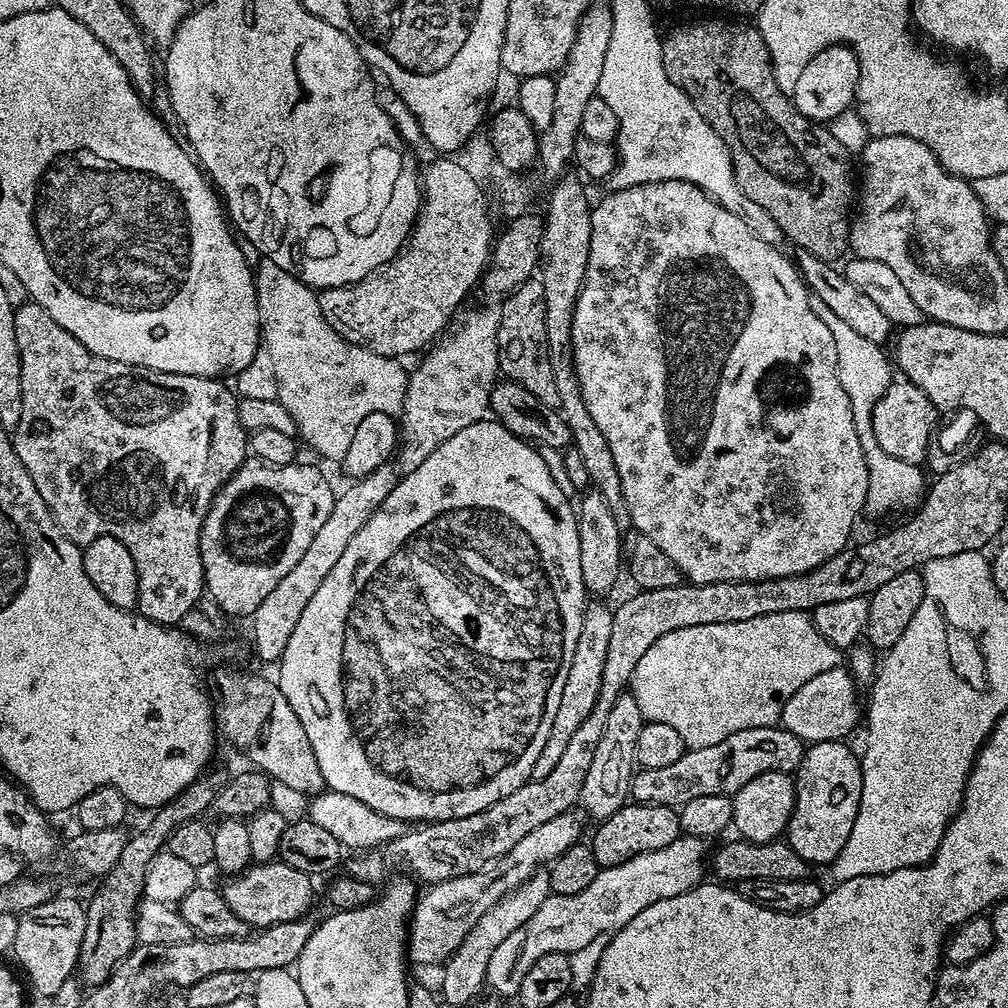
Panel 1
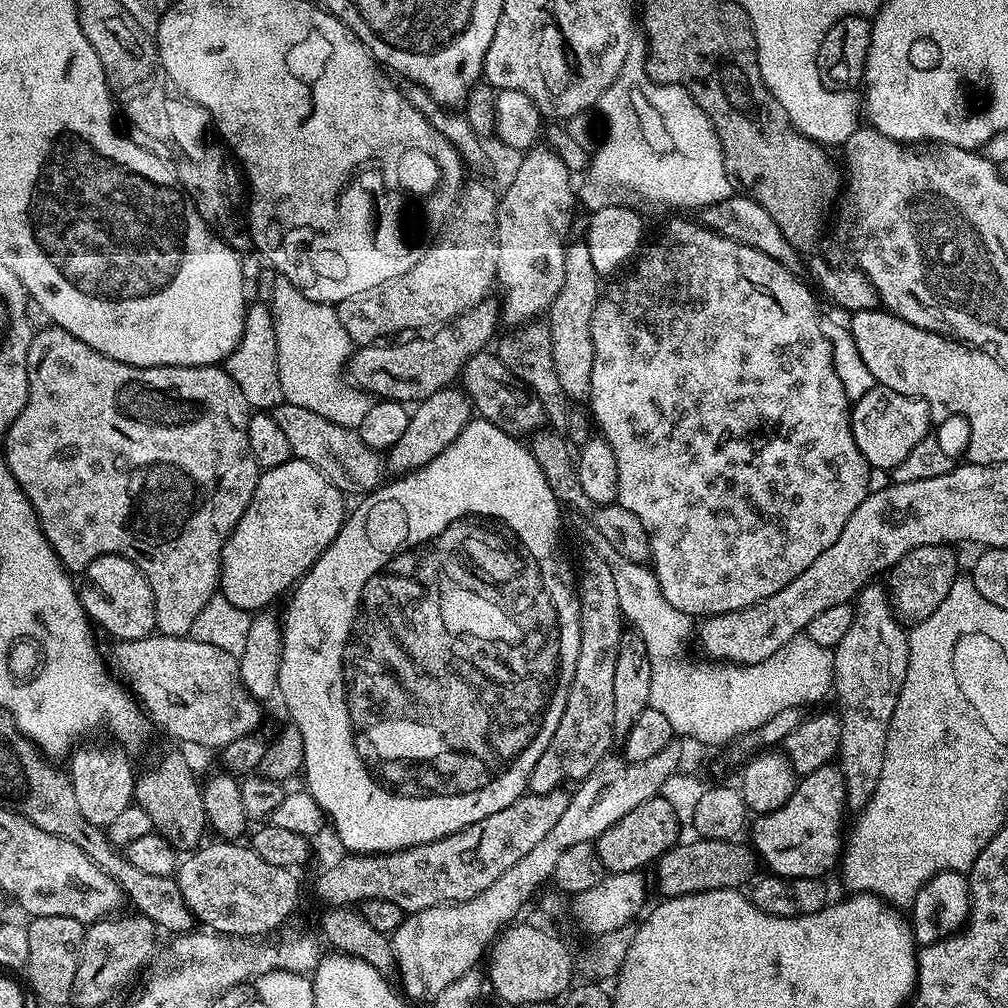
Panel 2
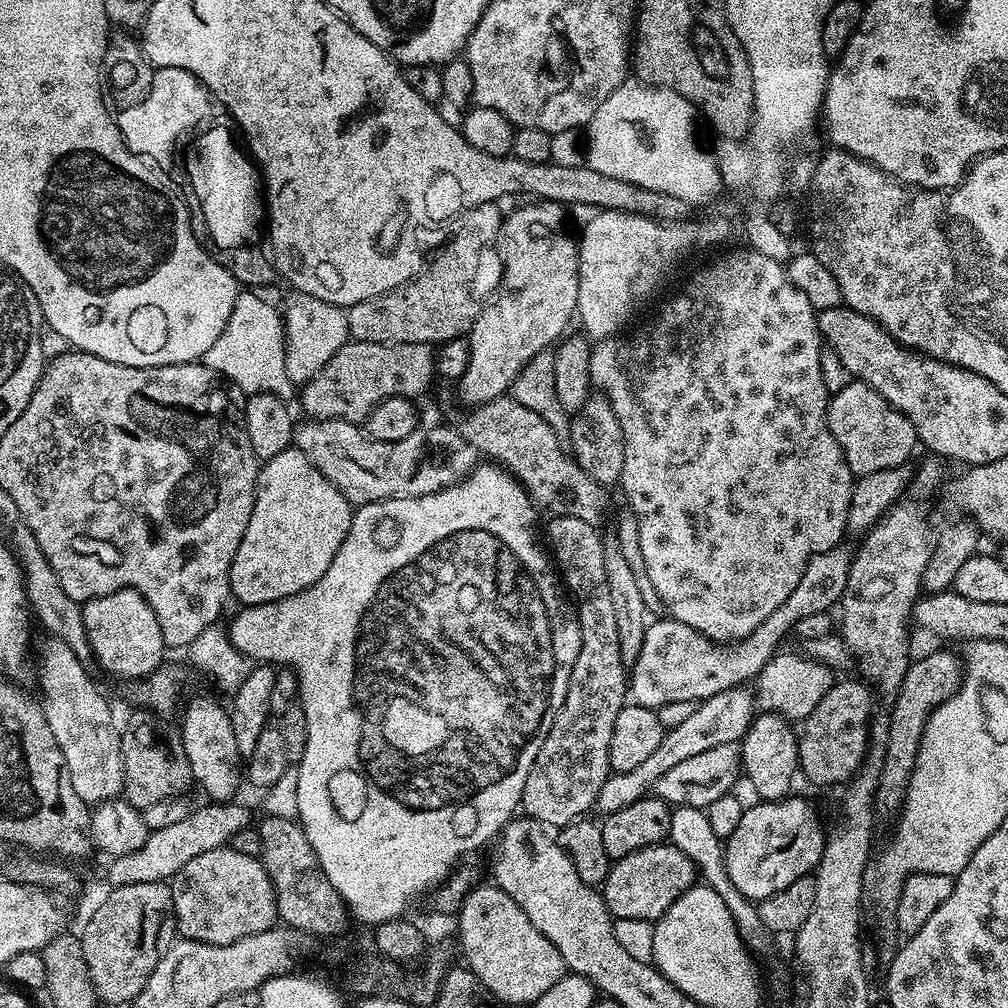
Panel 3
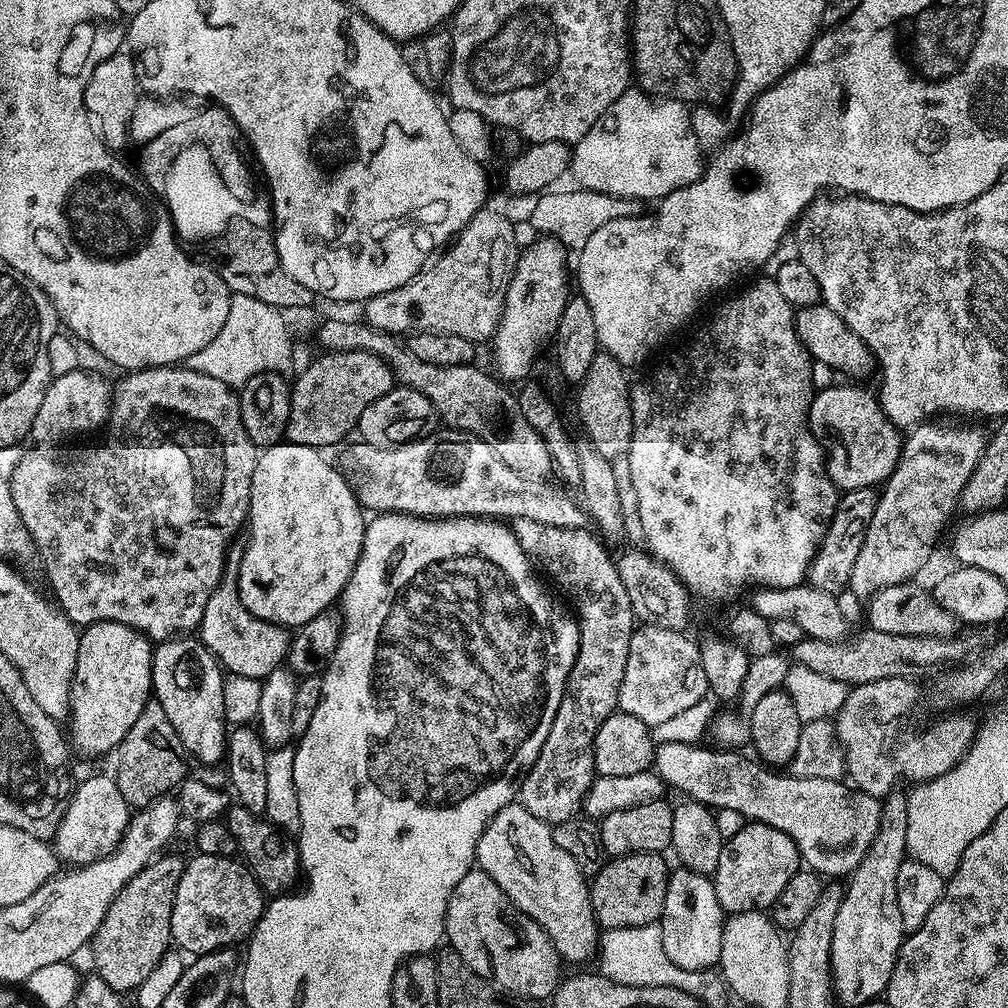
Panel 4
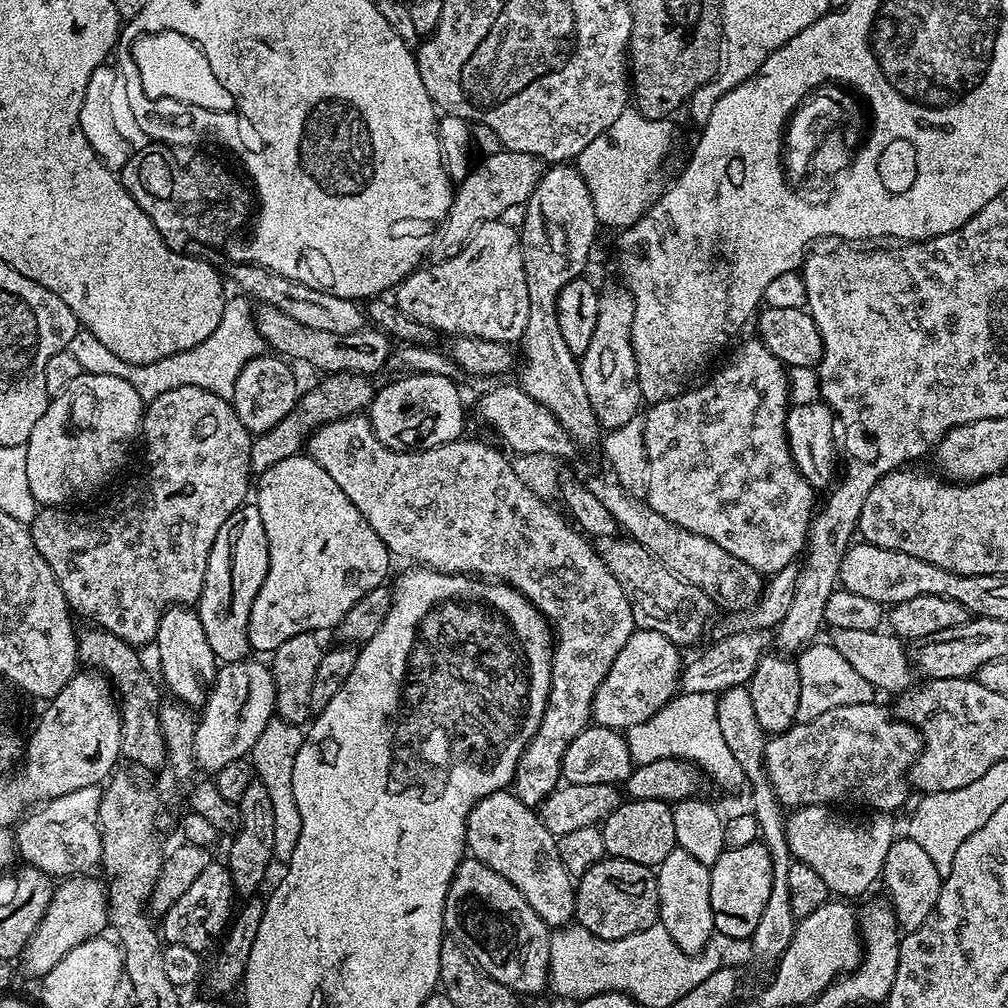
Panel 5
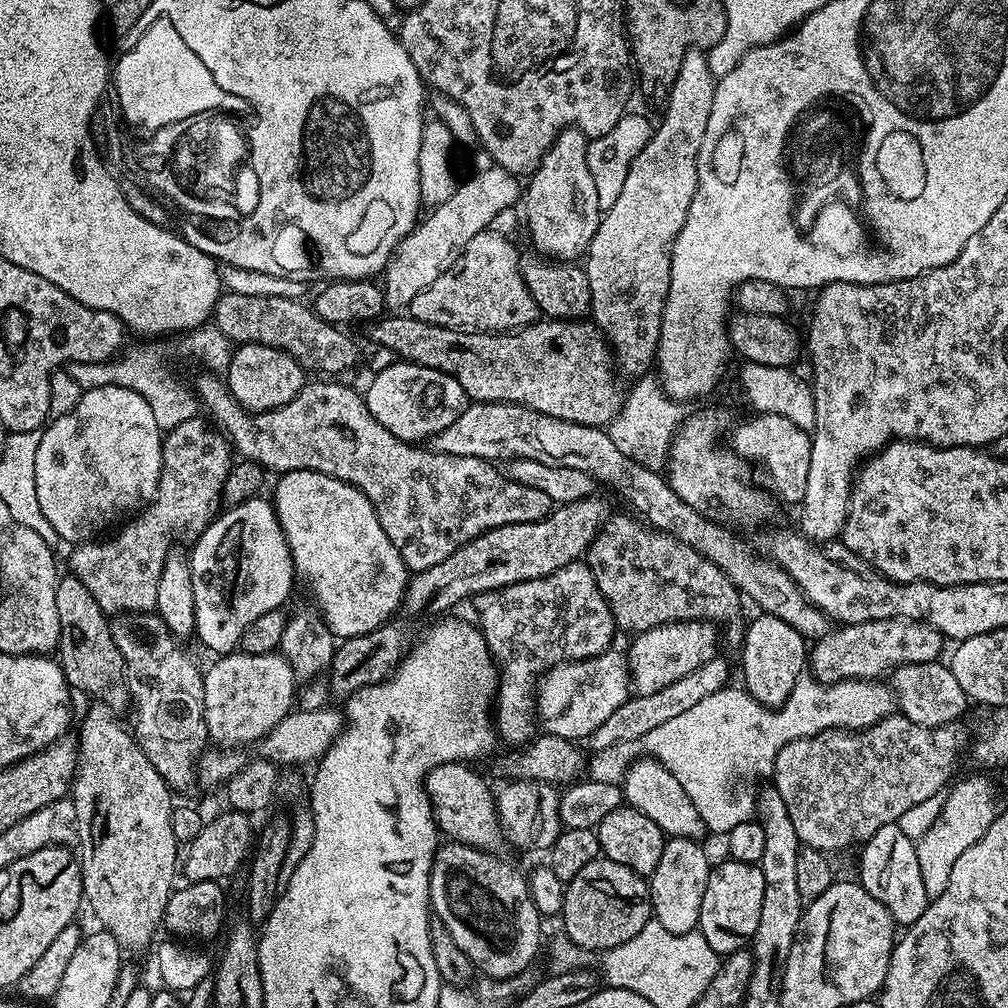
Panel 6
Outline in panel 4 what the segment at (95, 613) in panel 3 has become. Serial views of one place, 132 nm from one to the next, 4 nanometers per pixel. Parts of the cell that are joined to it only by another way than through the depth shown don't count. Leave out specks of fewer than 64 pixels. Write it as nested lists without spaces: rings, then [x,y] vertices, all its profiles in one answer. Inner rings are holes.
[[[109,620],[89,624],[80,632],[68,703],[72,725],[66,728],[73,753],[104,756],[108,752],[109,755],[115,753],[122,738],[130,734],[130,726],[134,726],[138,714],[142,714],[142,706],[146,706],[153,695],[153,647],[153,641],[138,630]]]

